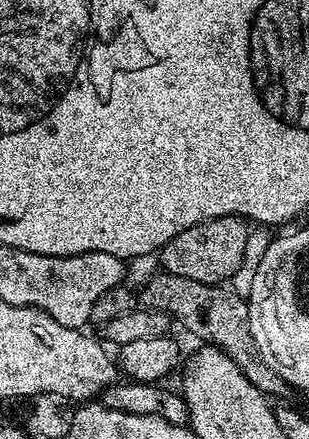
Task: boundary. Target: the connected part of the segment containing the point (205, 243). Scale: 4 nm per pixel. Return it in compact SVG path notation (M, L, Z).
M239 215L215 217L203 221L199 225L191 225L191 229L183 229L167 245L161 248L160 266L179 277L187 277L200 283L224 284L232 280L233 274L242 264L243 249L246 248L250 224Z

